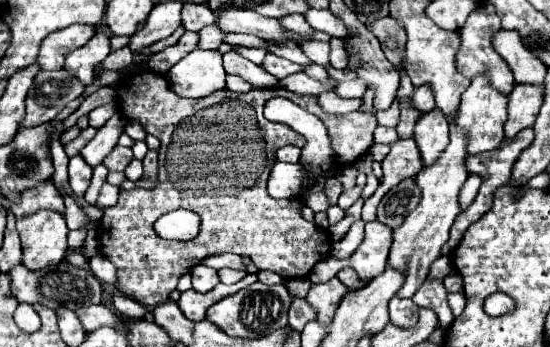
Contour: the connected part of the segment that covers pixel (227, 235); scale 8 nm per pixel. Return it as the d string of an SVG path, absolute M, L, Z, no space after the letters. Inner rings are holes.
M143 69L139 73L127 75L117 85L117 99L119 99L119 111L129 121L139 121L143 129L155 137L161 139L159 147L159 177L153 189L134 188L121 189L119 201L115 207L105 209L105 215L101 217L101 223L97 227L101 253L111 259L117 267L117 283L115 287L125 293L127 297L139 301L145 307L161 305L169 299L169 293L177 289L177 281L183 273L187 273L191 267L199 265L205 257L217 255L217 253L237 253L237 255L249 255L257 269L269 269L281 275L283 279L295 279L295 277L307 277L315 263L327 259L331 253L331 237L315 227L315 223L309 223L301 217L303 201L300 198L274 199L267 193L267 175L271 167L275 165L275 153L283 145L297 145L305 147L305 139L287 129L281 123L267 121L263 117L263 105L271 97L287 97L301 105L305 111L317 115L329 131L335 161L339 165L353 165L359 157L367 155L367 149L373 145L373 131L377 127L375 115L367 115L361 111L353 111L347 115L329 115L317 105L315 95L297 95L283 87L273 89L253 89L249 93L233 93L233 91L215 91L203 99L187 99L175 95L171 91L167 79L163 75L157 75L149 69ZM173 209L191 209L201 217L201 231L191 241L163 241L155 229L153 223L167 211Z

